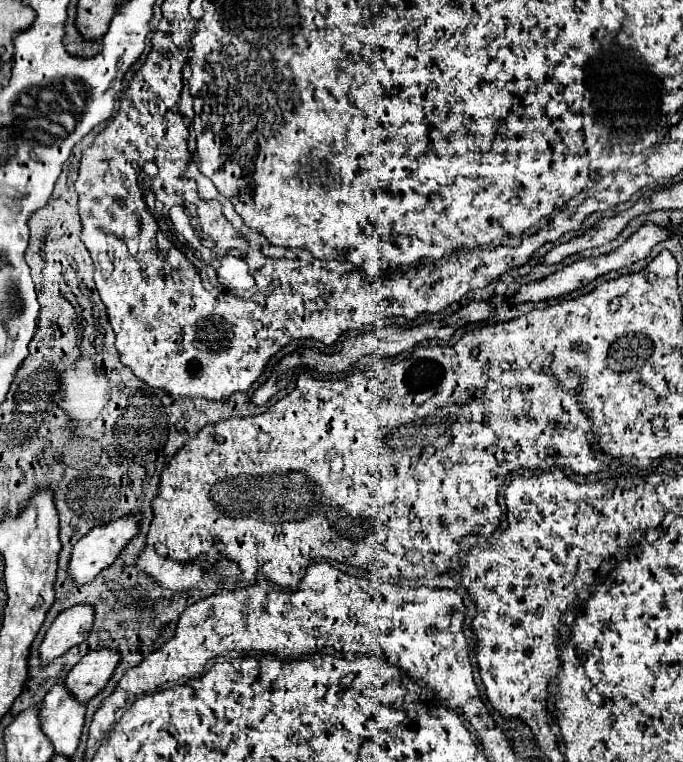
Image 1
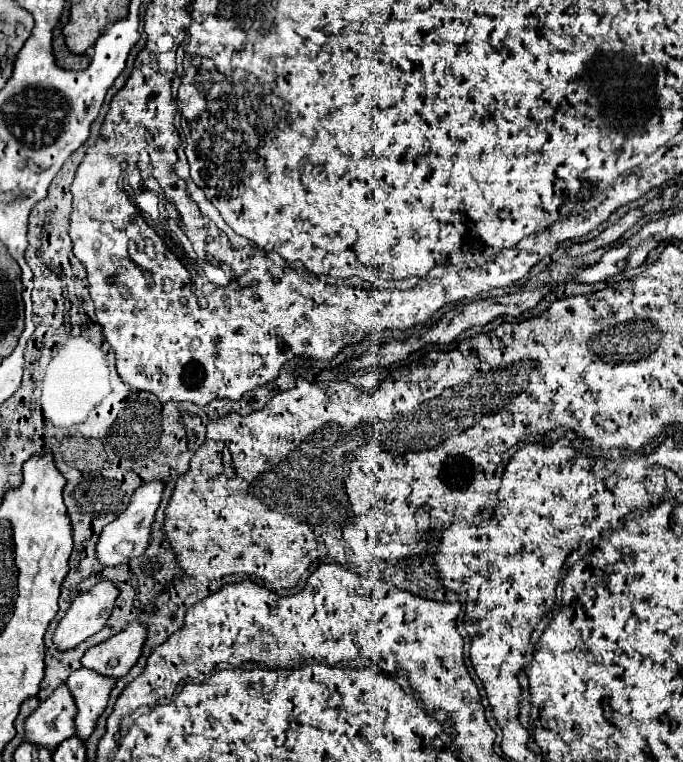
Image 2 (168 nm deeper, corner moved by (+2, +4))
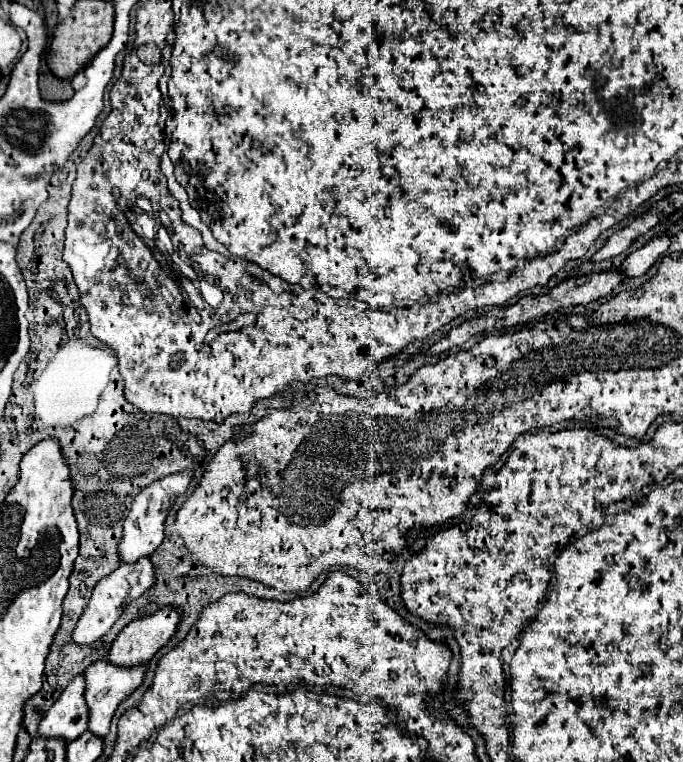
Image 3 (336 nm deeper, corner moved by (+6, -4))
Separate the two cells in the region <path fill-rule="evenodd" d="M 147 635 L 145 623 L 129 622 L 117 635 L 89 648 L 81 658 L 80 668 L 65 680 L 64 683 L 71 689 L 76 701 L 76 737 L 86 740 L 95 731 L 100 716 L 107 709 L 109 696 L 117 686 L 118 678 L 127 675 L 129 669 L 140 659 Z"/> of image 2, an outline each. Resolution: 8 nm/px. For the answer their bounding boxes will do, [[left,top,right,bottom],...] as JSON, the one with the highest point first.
[[80,622,147,677],[65,666,118,740]]

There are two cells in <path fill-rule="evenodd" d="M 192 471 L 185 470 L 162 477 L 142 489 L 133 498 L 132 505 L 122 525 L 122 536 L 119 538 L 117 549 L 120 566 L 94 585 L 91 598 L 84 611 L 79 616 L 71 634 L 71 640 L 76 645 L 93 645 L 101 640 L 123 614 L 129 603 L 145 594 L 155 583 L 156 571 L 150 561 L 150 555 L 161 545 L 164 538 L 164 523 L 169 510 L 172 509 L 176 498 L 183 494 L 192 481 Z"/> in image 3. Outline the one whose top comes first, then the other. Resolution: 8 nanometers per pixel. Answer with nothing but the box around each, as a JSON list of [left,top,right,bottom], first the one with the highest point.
[[117,470,192,564],[71,557,156,645]]

